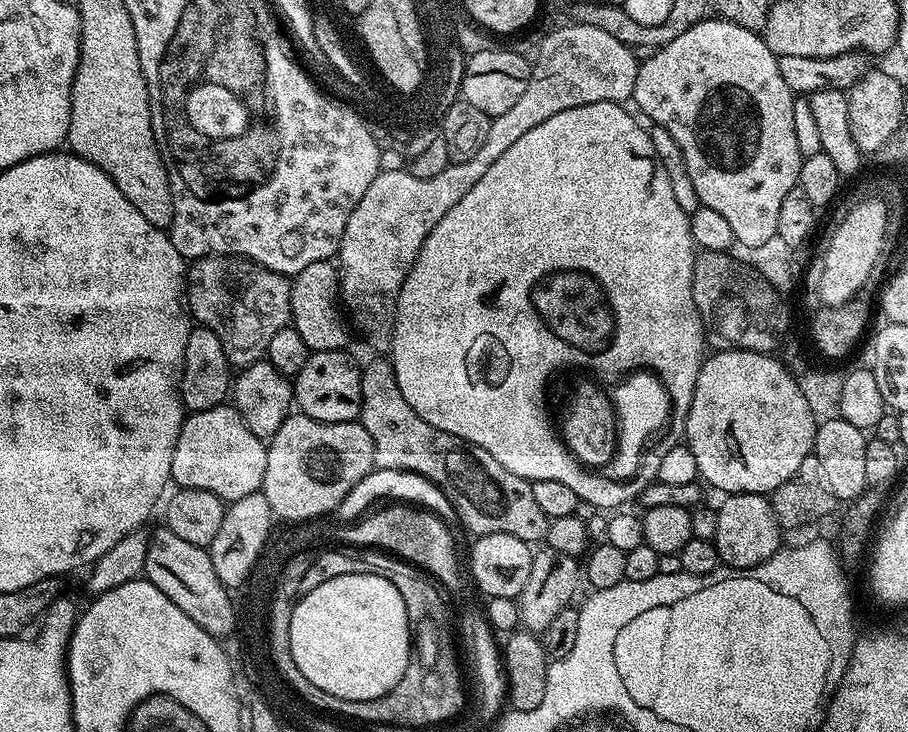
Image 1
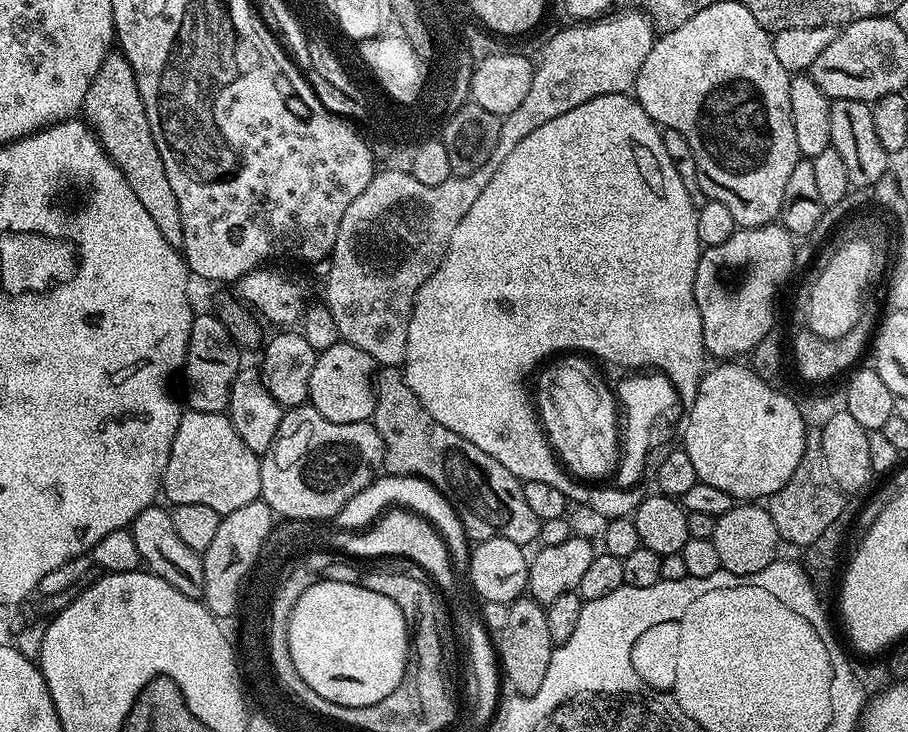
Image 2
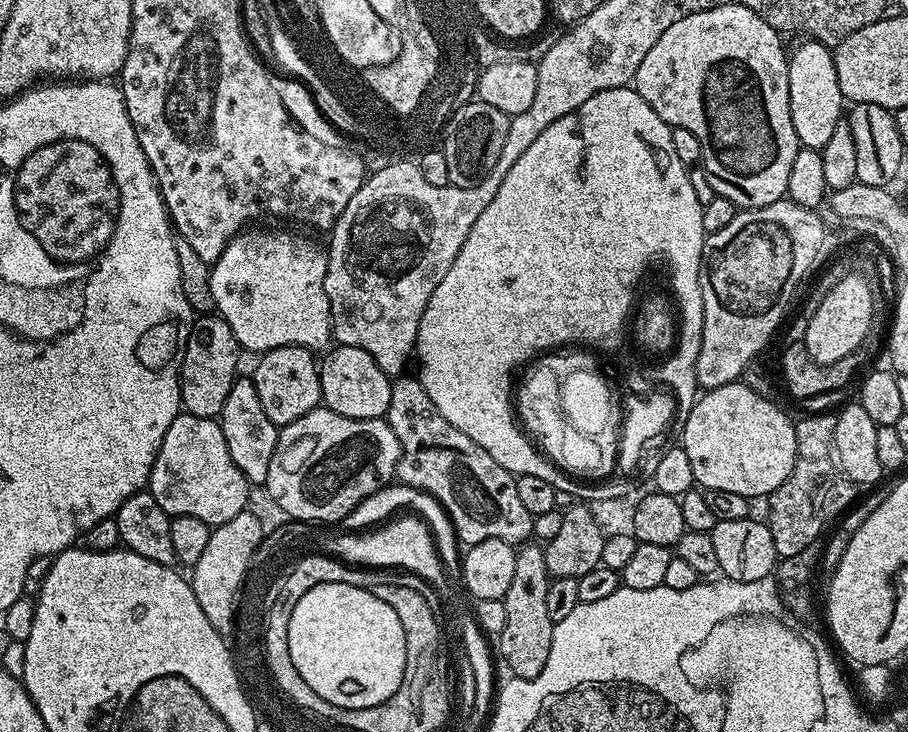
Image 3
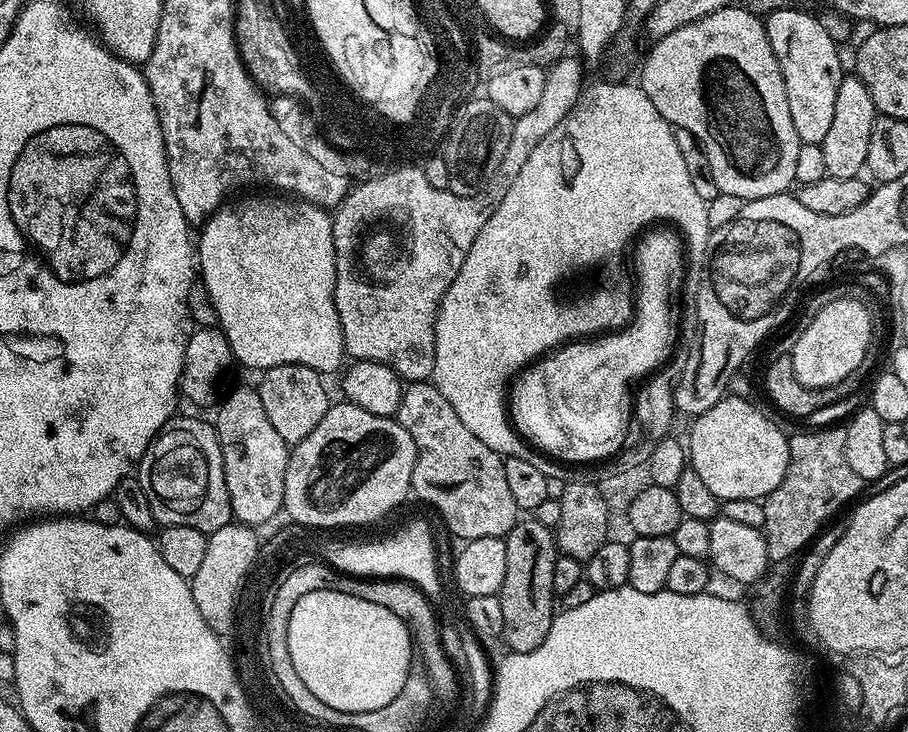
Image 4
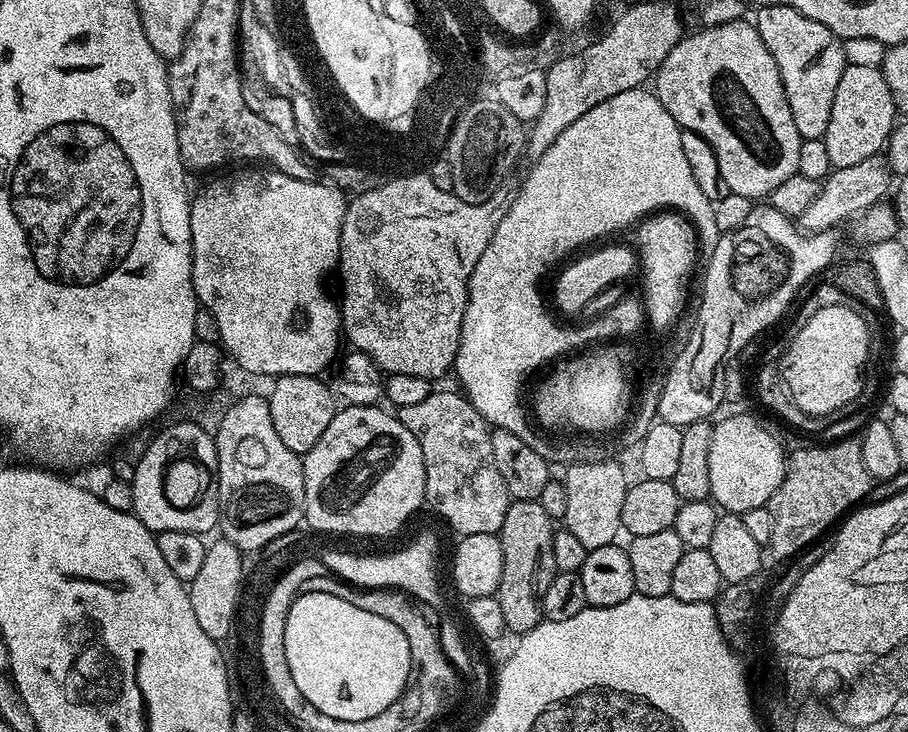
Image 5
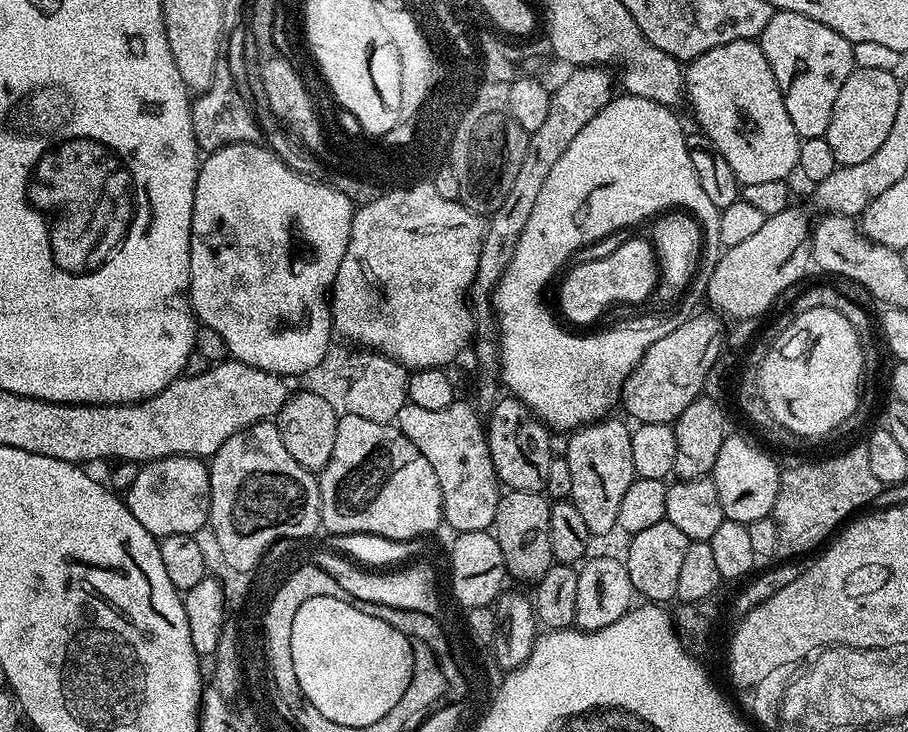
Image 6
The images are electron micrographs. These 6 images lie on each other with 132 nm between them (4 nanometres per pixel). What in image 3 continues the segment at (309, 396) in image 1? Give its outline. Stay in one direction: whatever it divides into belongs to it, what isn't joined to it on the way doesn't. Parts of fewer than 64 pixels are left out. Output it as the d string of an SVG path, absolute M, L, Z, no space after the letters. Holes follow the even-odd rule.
M342 344L333 347L328 354L320 364L320 399L323 407L334 410L334 414L342 414L346 418L379 420L387 417L392 380L384 373L382 366L378 366L378 362L374 362L374 358L370 358L370 354L366 354L366 350L358 346Z

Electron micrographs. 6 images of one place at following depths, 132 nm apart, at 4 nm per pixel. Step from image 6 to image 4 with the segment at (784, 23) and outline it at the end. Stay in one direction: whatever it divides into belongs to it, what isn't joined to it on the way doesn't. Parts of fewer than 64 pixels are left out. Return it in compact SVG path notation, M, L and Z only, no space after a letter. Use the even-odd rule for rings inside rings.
M777 6L773 12L767 13L764 29L786 82L786 102L790 102L790 118L794 121L794 130L798 130L801 144L821 144L830 131L834 119L834 98L838 98L840 79L846 74L845 69L840 69L841 49L825 30L823 19L815 20L810 13L803 12L800 8Z

